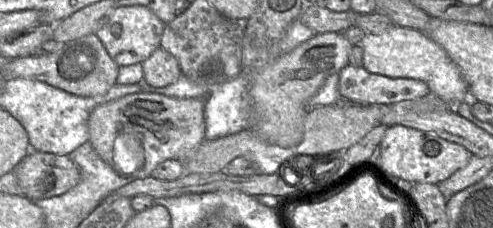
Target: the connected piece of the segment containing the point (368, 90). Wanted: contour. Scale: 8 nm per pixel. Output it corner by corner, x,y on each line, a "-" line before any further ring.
347,64
338,73
338,90
342,99
353,104
395,104
430,93
428,85
418,79
389,78

